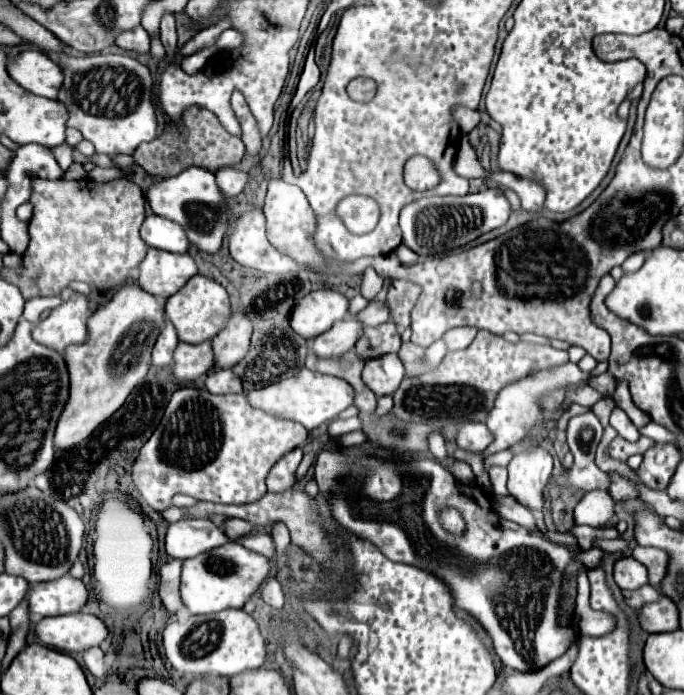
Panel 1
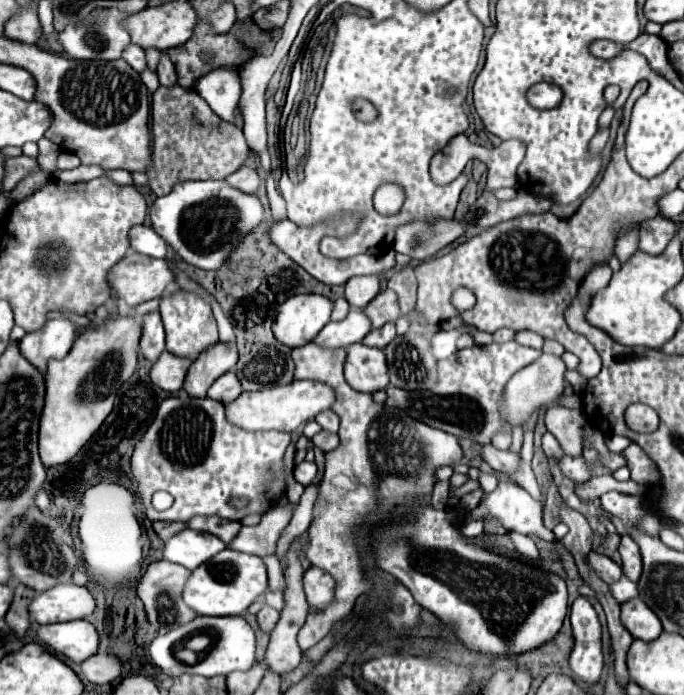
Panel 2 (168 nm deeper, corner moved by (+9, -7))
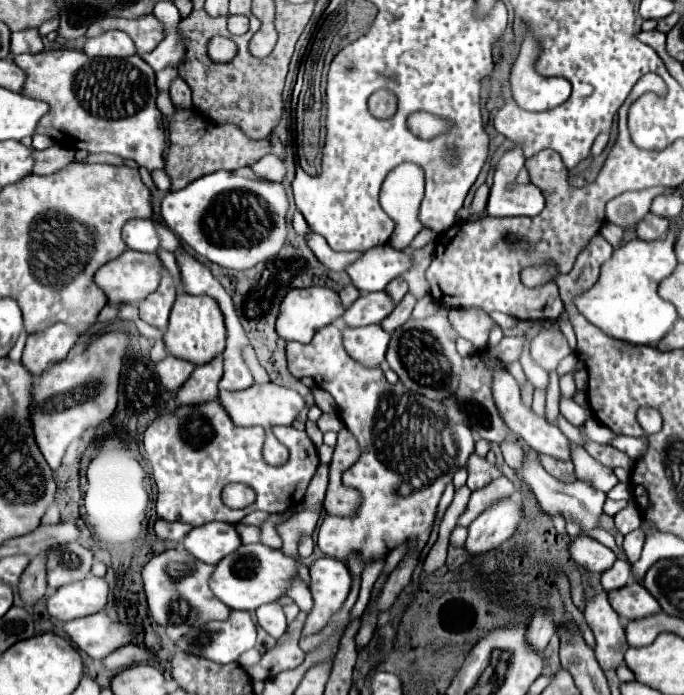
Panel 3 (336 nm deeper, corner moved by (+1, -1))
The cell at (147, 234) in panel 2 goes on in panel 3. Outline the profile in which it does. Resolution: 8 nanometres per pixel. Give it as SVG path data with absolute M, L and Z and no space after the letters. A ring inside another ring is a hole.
M132 220L126 222L122 230L122 238L128 248L140 250L140 252L158 252L160 248L160 236L156 232L156 226L152 220Z

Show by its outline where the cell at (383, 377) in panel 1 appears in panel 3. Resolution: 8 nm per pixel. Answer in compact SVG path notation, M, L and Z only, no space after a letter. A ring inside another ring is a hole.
M362 326L356 330L342 330L346 352L366 368L378 368L384 362L390 336L380 326Z

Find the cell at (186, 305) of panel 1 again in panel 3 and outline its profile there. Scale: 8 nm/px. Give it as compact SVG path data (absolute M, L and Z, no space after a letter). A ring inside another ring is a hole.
M178 292L170 312L168 330L164 334L164 344L170 354L176 354L178 358L186 358L196 364L206 364L216 354L224 352L226 324L224 324L224 314L216 304L216 300L208 296L192 296L186 292Z

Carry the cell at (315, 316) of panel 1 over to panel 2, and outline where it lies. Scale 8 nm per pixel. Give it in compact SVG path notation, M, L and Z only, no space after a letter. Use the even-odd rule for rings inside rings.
M318 294L290 296L280 304L272 324L276 340L288 348L298 348L316 338L316 334L330 322L332 300Z

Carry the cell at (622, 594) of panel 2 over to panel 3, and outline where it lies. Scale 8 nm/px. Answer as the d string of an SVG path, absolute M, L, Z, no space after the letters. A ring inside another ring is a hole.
M616 560L614 562L614 566L612 566L612 570L606 570L604 574L602 574L602 586L604 586L604 590L620 590L620 588L624 588L626 584L628 584L628 578L630 578L630 562L626 562L626 560Z

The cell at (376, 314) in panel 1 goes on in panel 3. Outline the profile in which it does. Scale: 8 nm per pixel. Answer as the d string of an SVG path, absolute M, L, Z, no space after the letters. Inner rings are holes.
M394 278L394 280L386 286L386 294L388 294L396 304L404 298L406 292L408 292L408 286L406 286L406 282L400 280L400 278Z

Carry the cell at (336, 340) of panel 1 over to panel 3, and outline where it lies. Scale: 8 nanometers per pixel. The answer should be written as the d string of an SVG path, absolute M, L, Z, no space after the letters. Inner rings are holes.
M386 292L362 294L362 296L340 316L338 322L344 324L344 326L350 326L350 328L380 324L392 310L394 310L394 302L386 296Z

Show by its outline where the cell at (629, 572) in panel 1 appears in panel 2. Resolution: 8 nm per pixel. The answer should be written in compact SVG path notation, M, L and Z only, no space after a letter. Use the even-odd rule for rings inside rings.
M590 552L588 554L588 564L596 572L596 576L600 576L606 584L612 584L612 582L616 582L622 576L622 568L614 560L604 556L604 554Z

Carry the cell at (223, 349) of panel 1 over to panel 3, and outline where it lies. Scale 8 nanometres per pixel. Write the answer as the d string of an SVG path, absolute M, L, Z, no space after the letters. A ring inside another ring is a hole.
M218 354L212 362L204 366L196 366L196 370L192 372L192 378L188 378L188 382L184 382L184 386L178 390L178 402L196 404L206 400L216 400L222 372L224 372L222 354Z

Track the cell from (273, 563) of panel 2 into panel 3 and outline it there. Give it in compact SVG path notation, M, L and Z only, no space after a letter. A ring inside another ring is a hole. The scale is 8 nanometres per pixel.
M298 576L292 578L292 582L290 582L288 590L286 590L286 596L290 596L300 606L300 610L304 610L304 612L310 612L312 610L310 590L308 590L308 586Z

